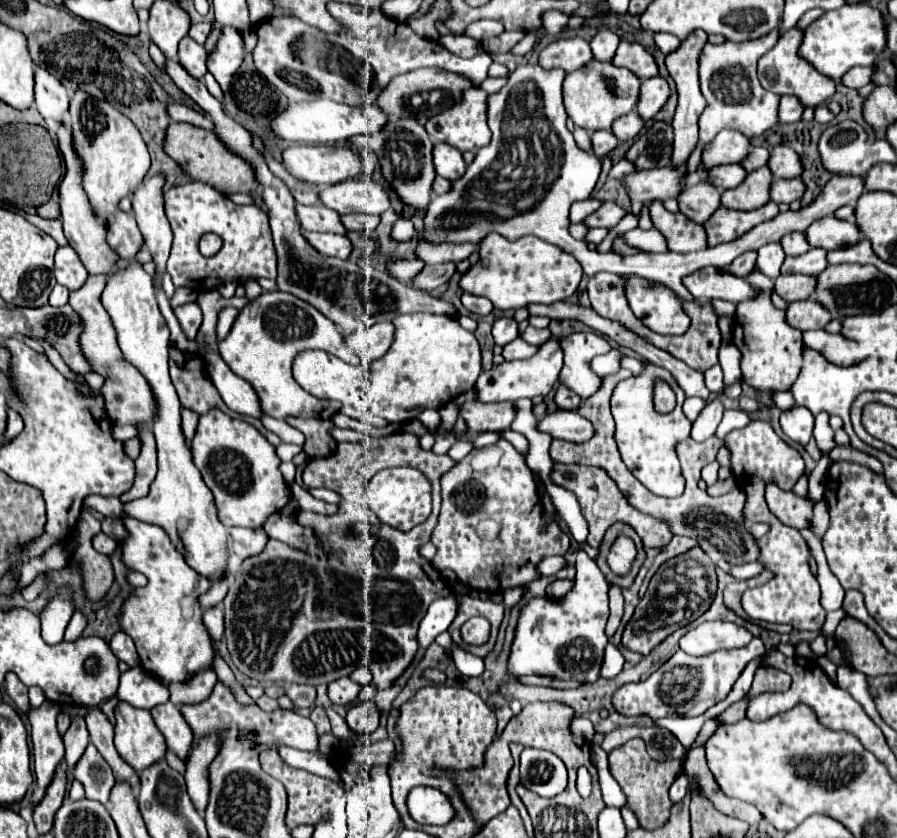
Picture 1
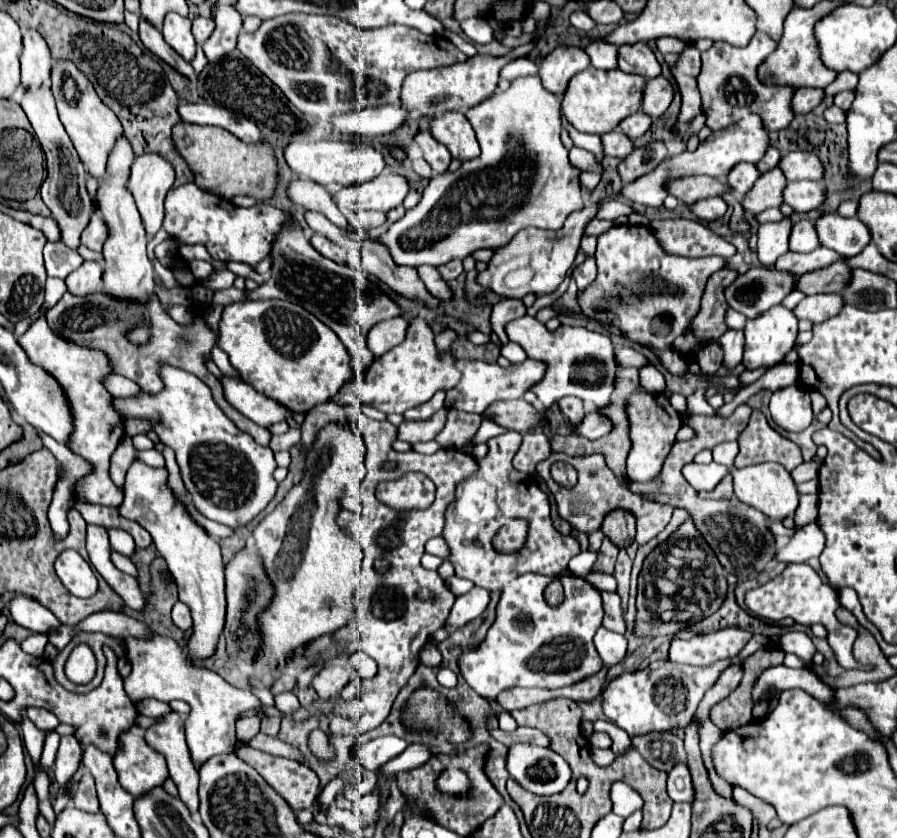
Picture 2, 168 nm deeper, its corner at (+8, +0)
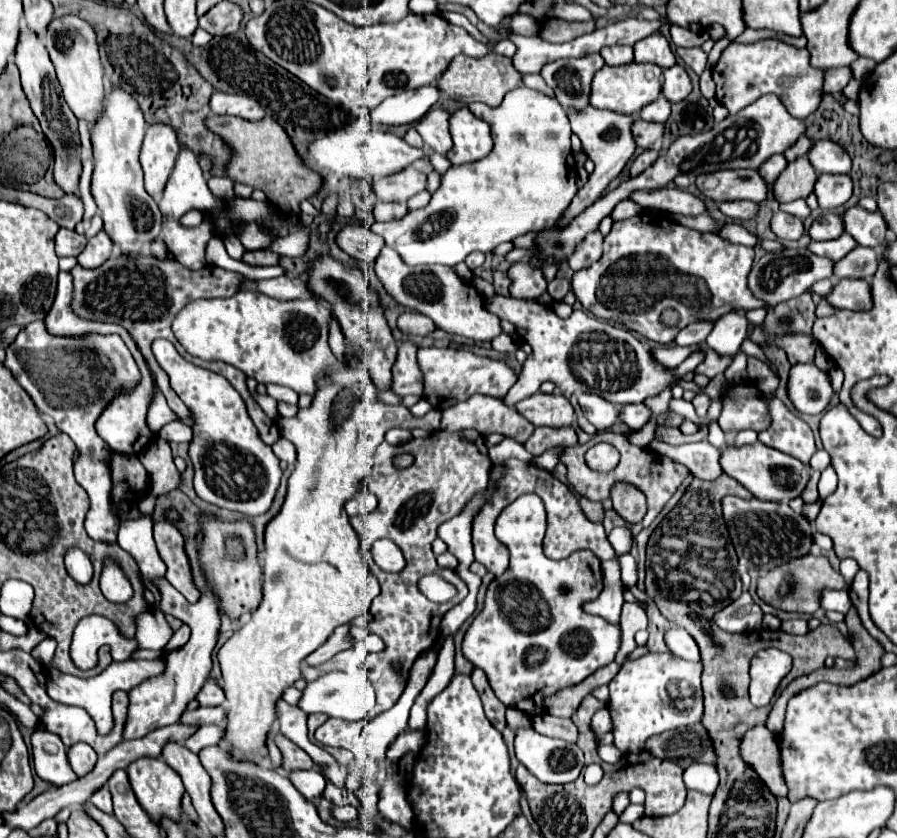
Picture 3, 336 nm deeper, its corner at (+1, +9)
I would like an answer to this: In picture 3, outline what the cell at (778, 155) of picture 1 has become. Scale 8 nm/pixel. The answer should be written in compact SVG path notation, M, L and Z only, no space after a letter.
M816 141L808 153L810 165L814 169L824 169L818 173L848 173L850 171L850 157L834 141Z

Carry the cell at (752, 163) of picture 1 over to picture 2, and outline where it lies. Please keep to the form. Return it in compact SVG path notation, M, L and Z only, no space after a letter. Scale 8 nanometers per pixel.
M769 148L767 150L767 154L763 156L763 160L761 162L757 162L757 168L761 170L761 172L767 172L767 170L773 170L777 164L779 164L779 158L781 158L783 154L777 150L777 148Z

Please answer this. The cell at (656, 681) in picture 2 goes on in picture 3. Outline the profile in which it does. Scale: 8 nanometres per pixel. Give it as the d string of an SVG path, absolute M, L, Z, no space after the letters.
M646 653L626 661L610 681L608 711L612 719L614 745L622 751L642 751L648 737L654 733L692 725L702 719L702 665L666 653Z

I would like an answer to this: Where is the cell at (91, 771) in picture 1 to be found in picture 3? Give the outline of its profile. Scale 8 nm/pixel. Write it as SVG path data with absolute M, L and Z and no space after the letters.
M104 785L104 789L98 789L98 793L94 793L94 795L90 797L90 801L92 801L92 805L96 805L100 811L112 813L112 797L110 797L110 791L106 789L106 785Z

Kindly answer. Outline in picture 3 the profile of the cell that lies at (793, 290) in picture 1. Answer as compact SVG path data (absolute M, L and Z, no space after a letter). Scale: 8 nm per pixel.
M856 247L846 257L834 263L834 277L854 277L854 279L870 279L878 267L878 253L876 249Z

